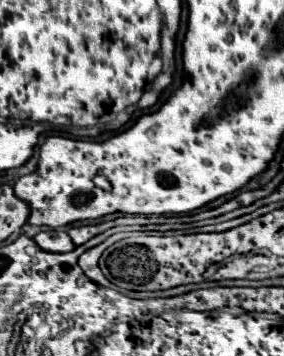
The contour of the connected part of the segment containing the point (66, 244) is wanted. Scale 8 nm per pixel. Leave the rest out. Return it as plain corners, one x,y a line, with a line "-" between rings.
47,230
39,232
35,236
35,242
49,252
71,252
75,244
69,240
69,234
65,230

